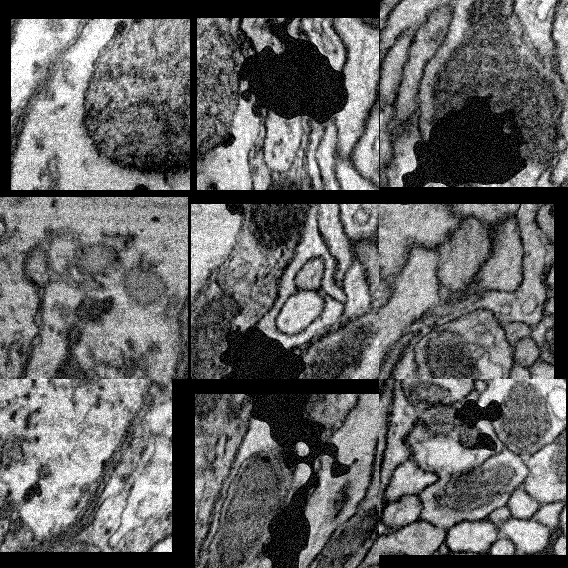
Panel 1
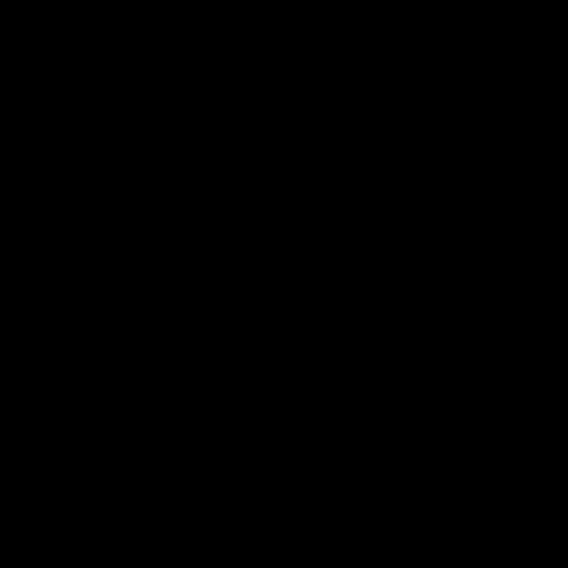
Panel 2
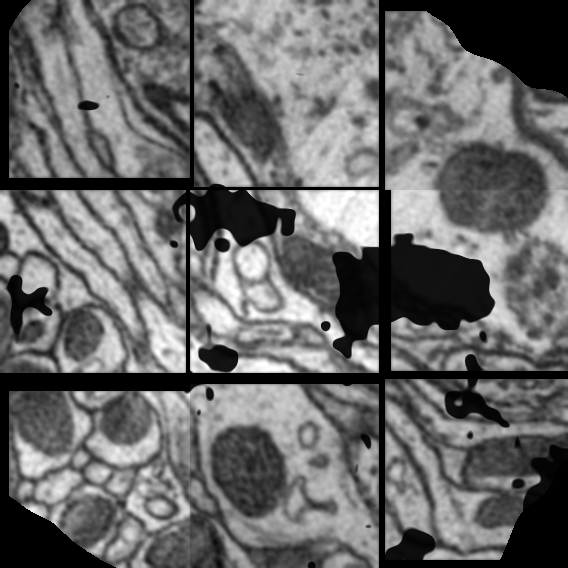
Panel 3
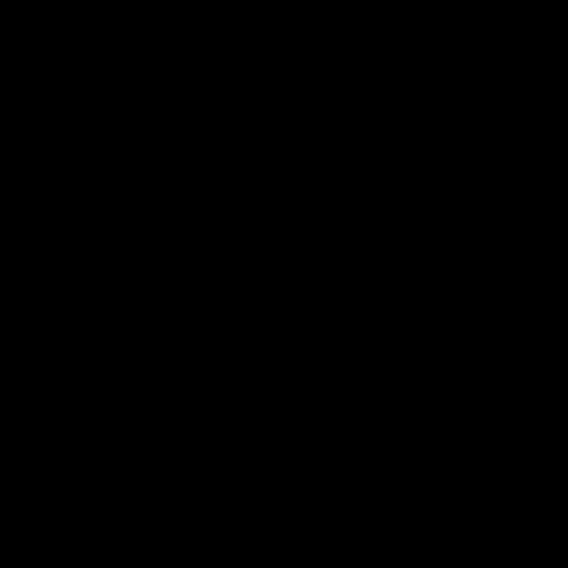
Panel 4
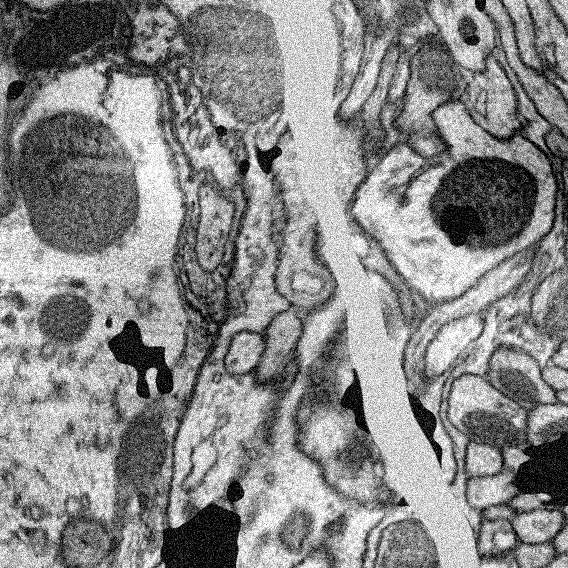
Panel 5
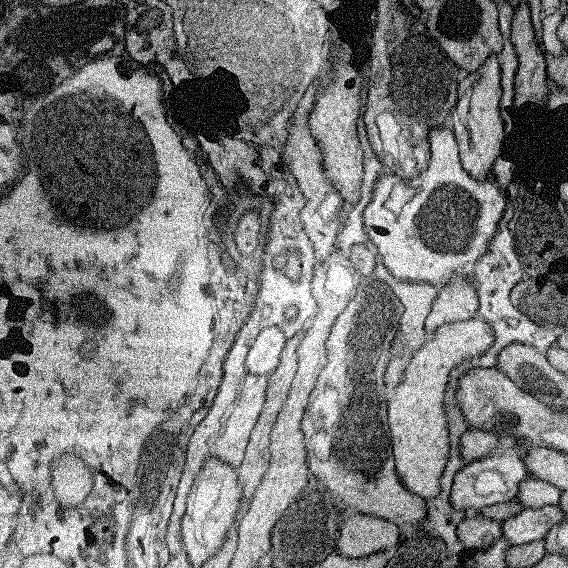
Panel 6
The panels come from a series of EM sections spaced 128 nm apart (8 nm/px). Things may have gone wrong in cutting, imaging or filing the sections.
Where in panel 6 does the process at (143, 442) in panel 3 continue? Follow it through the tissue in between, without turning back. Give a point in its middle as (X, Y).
(531, 371)

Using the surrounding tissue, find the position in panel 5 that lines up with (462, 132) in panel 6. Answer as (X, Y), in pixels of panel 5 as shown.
(485, 125)

